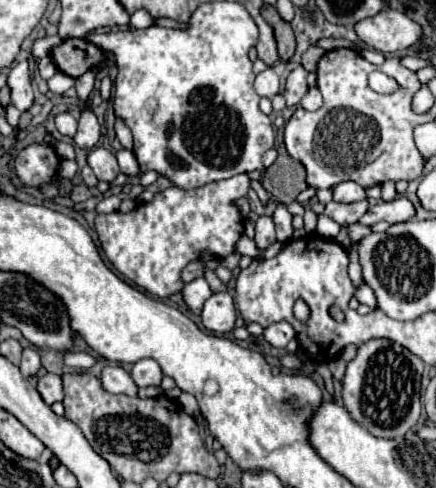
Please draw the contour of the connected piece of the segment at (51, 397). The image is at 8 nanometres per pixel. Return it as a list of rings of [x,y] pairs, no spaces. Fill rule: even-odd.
[[[48,373],[42,379],[38,379],[38,393],[40,393],[40,397],[44,399],[46,405],[62,401],[64,393],[62,393],[62,379],[60,379],[60,375]]]

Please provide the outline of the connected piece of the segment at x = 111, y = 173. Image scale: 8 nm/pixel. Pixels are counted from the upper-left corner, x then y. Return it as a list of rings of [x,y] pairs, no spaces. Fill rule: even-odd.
[[[104,147],[90,149],[90,153],[86,157],[86,163],[90,165],[90,169],[98,177],[98,181],[112,183],[116,179],[116,175],[120,173],[120,167],[118,167],[118,161],[116,161],[114,153],[104,149]]]

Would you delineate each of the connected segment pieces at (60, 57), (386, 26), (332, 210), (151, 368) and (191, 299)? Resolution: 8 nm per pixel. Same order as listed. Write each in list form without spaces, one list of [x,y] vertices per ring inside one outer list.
[[[64,39],[60,45],[50,49],[50,57],[62,73],[78,79],[102,63],[104,51],[86,39]]]
[[[384,7],[378,15],[366,17],[354,25],[356,35],[382,53],[398,53],[420,39],[420,25],[400,11]]]
[[[368,199],[364,201],[356,201],[356,203],[336,203],[330,201],[324,209],[324,215],[328,215],[330,219],[334,219],[338,225],[350,225],[356,223],[368,209]]]
[[[142,359],[132,369],[132,379],[138,387],[160,387],[162,369],[154,359]]]
[[[194,279],[192,283],[186,283],[186,285],[184,285],[182,295],[184,295],[186,305],[192,309],[192,313],[200,315],[202,305],[204,305],[204,301],[212,295],[212,291],[210,291],[206,279]]]

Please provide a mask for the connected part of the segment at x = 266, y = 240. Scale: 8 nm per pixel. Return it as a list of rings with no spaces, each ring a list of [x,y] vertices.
[[[262,215],[262,217],[256,221],[256,235],[254,235],[254,241],[256,241],[256,247],[258,247],[260,251],[264,251],[266,247],[270,247],[270,245],[276,241],[272,217]]]

